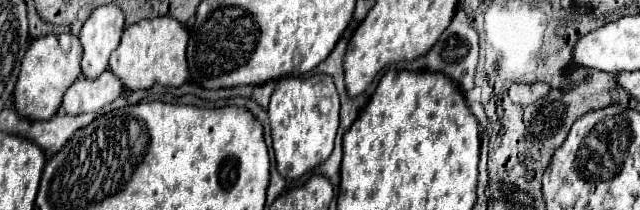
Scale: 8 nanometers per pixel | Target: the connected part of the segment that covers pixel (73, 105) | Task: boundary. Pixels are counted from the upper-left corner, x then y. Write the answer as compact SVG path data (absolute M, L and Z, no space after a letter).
M107 69L95 81L79 77L63 97L63 111L69 115L81 115L99 111L101 107L113 103L123 93L121 81Z

